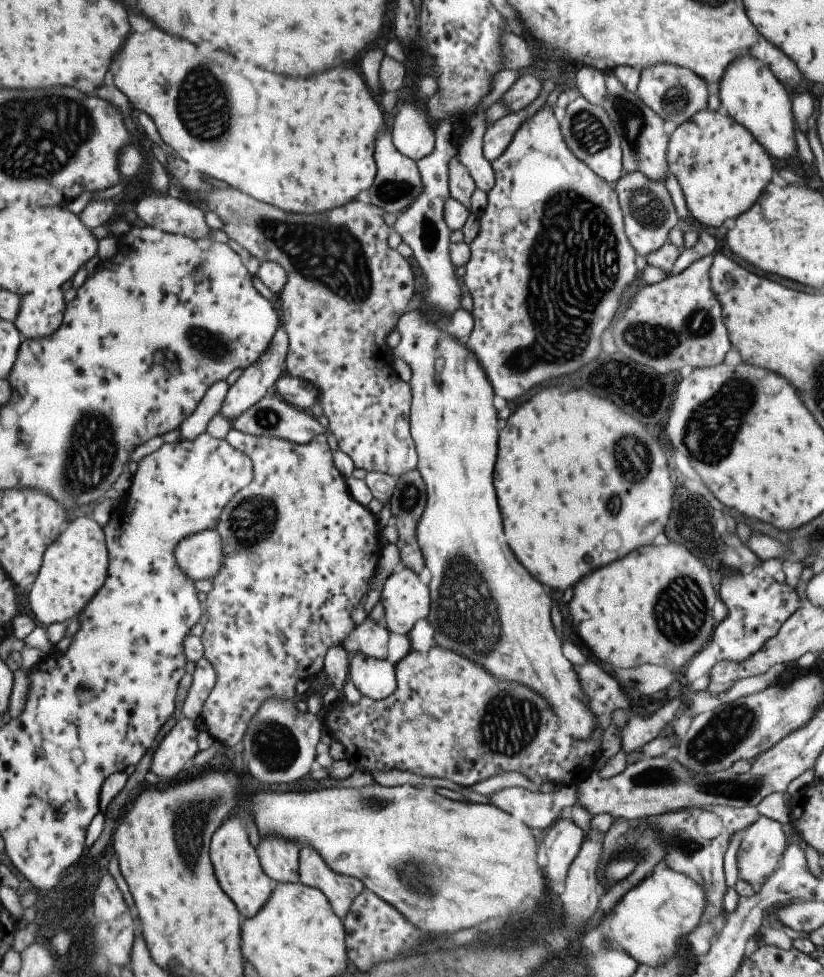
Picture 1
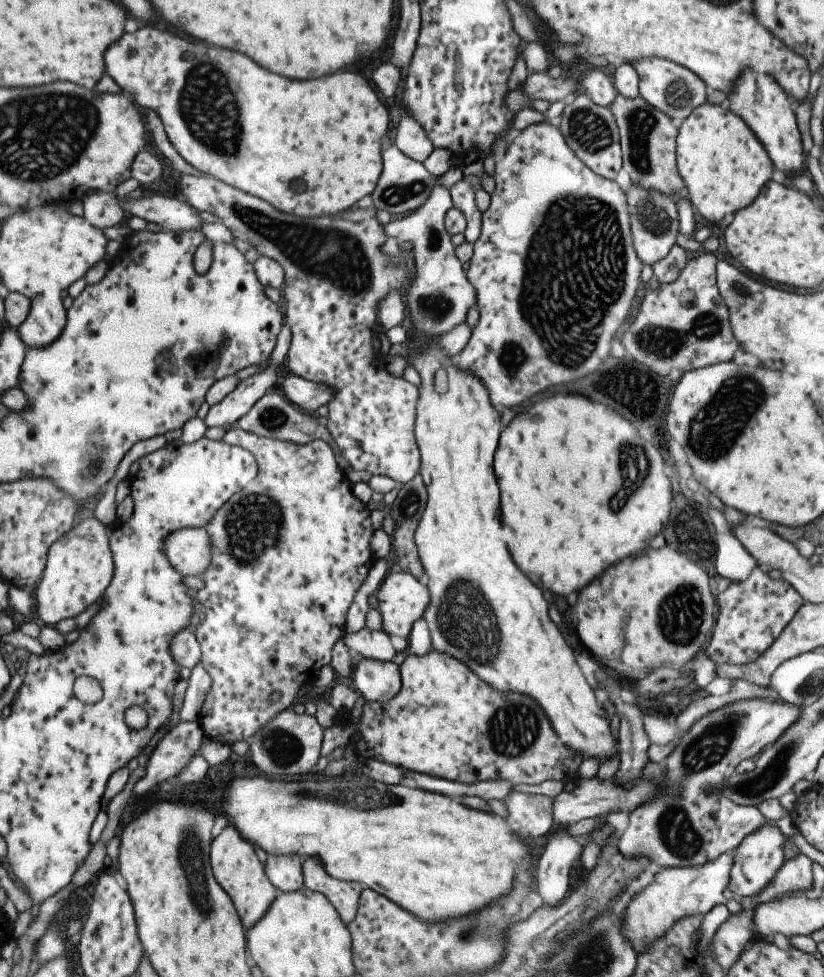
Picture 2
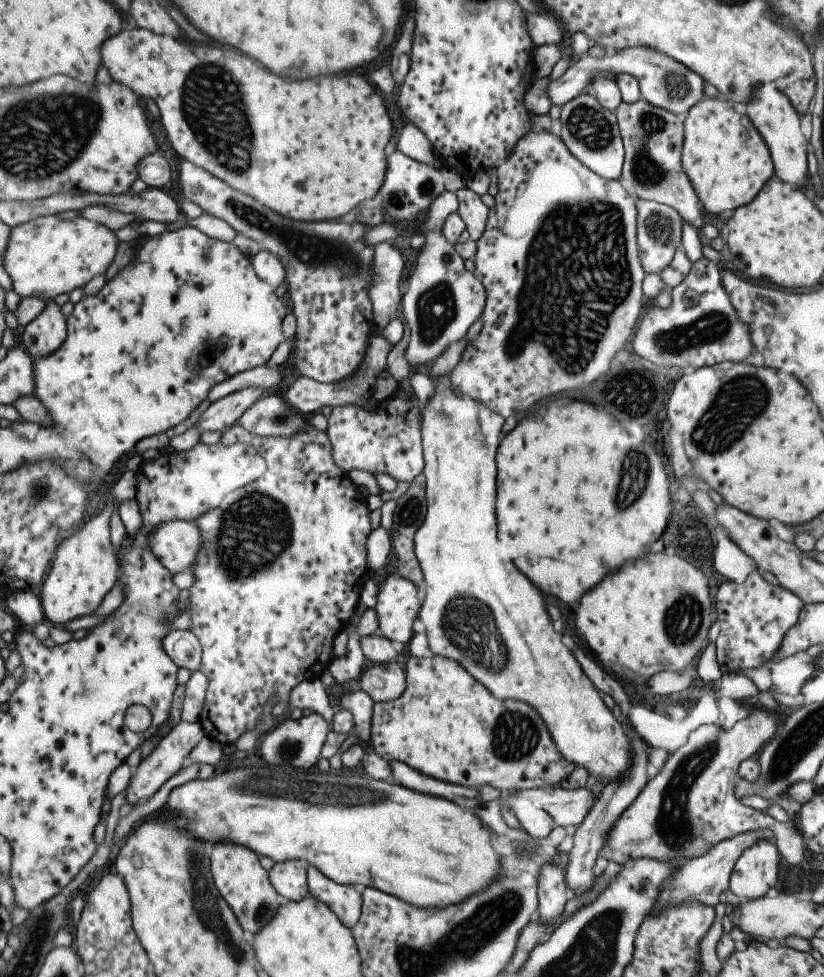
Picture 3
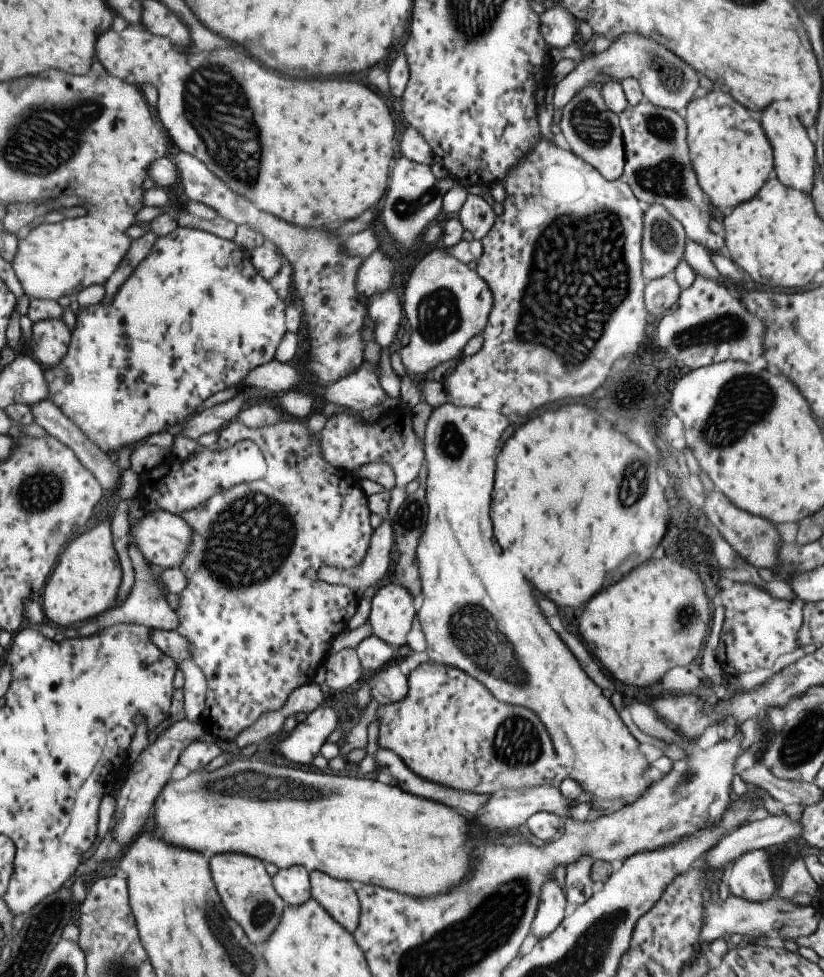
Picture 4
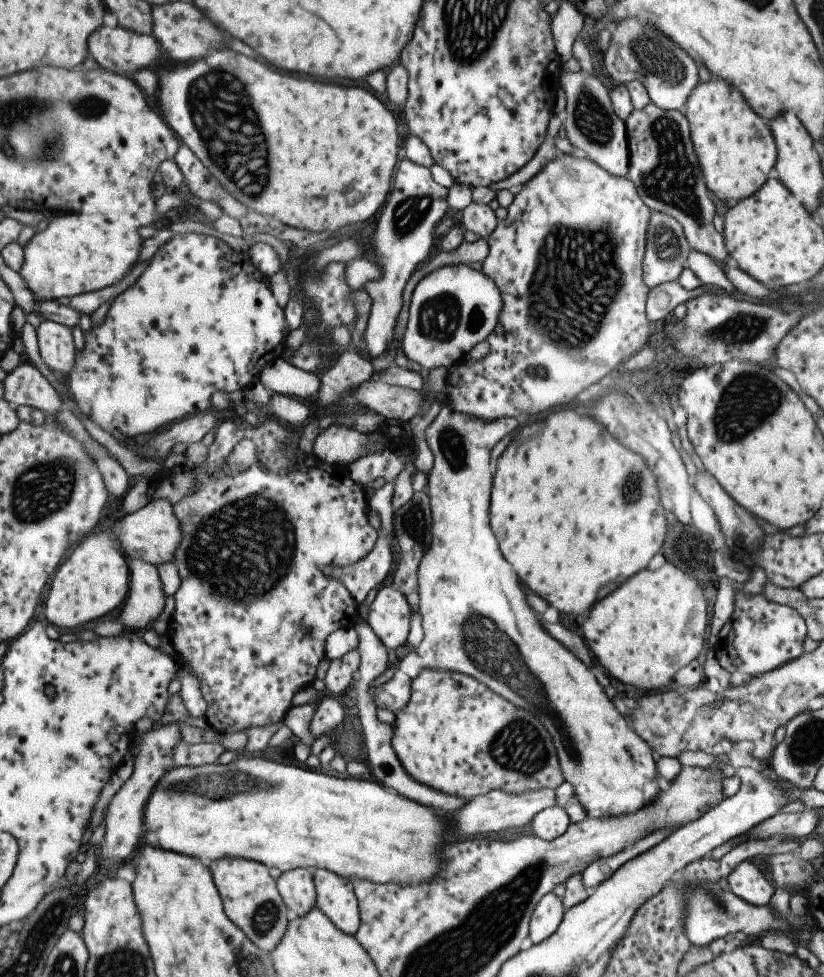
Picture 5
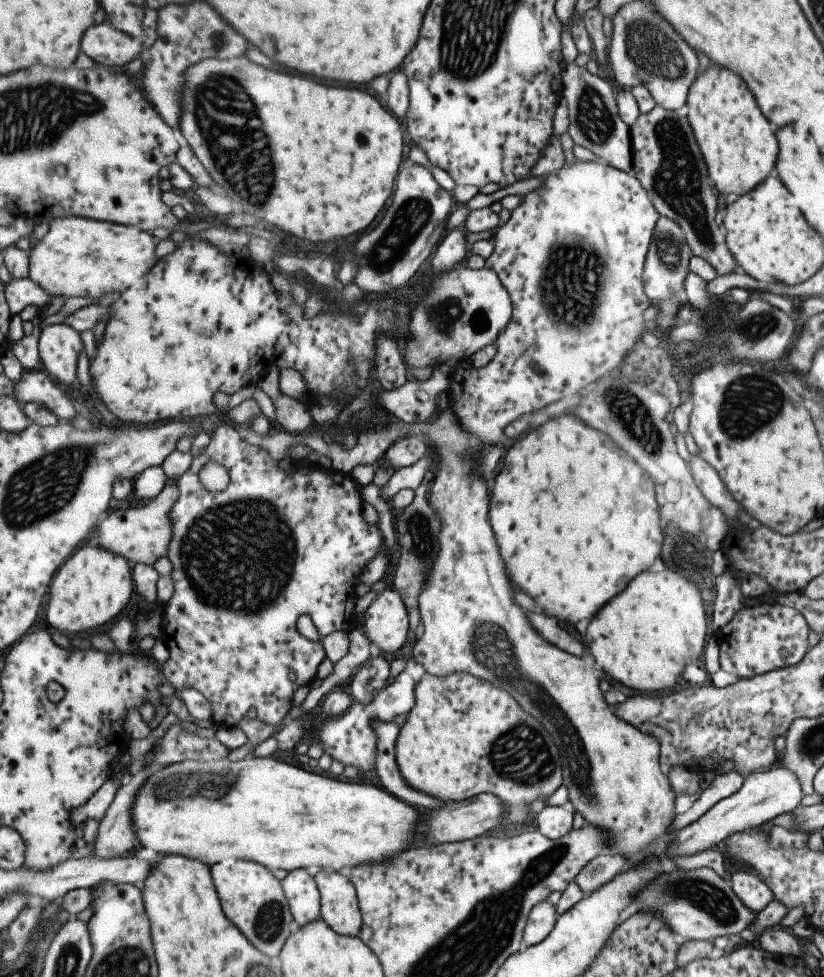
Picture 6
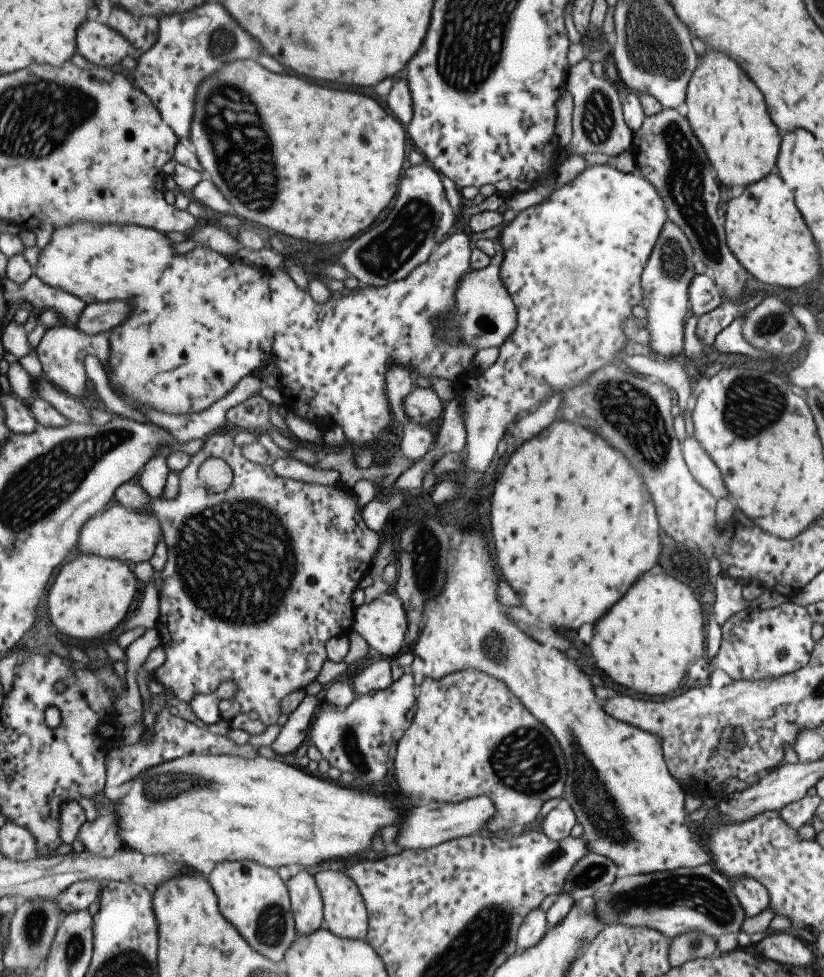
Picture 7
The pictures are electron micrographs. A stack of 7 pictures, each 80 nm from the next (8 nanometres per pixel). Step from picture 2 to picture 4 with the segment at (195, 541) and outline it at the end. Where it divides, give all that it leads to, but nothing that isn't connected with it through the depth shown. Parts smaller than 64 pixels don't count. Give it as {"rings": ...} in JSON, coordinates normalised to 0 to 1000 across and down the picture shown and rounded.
{"rings":[[[191,520],[191,522],[183,522],[183,524],[175,523],[170,531],[155,535],[155,551],[163,553],[169,567],[181,578],[193,582],[218,580],[220,573],[225,571],[225,561],[232,553],[232,540],[217,527],[205,526],[195,520]]]}

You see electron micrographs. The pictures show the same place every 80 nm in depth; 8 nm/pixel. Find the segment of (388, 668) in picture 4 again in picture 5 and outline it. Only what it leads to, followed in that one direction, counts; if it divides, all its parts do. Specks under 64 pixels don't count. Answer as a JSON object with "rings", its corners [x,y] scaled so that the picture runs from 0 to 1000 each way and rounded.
{"rings":[[[483,685],[467,702],[456,705],[454,723],[456,726],[470,726],[478,731],[496,721],[499,712],[499,694]]]}

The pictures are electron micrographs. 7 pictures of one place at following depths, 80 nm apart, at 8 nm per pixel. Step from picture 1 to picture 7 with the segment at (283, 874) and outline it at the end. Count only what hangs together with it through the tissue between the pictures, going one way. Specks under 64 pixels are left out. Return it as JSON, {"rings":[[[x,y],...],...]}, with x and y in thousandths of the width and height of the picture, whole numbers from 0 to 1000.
{"rings":[[[367,888],[345,903],[352,922],[359,958],[375,958],[392,948],[391,924],[381,897]]]}

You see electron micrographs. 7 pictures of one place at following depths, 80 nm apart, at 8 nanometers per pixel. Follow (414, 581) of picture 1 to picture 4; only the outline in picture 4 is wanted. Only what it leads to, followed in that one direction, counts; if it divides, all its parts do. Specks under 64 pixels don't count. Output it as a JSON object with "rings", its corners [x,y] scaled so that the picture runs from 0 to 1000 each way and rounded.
{"rings":[[[472,597],[455,603],[445,636],[458,653],[478,664],[489,661],[504,631],[500,608],[492,601]]]}

